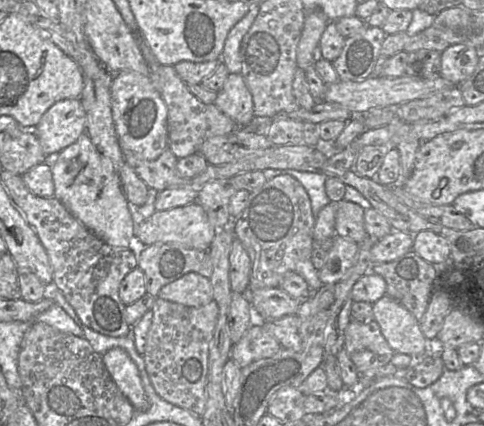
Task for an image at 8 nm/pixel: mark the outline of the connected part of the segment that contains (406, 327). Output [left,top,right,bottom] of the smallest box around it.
[373,295,465,388]

